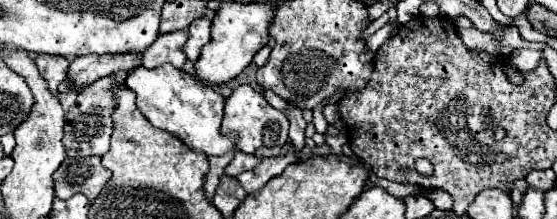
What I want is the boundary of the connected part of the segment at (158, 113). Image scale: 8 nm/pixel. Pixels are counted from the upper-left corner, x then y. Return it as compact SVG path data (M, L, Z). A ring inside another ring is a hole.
M170 63L160 65L158 69L136 67L126 75L124 87L136 93L136 107L154 127L180 137L190 149L204 151L206 155L224 155L234 149L234 137L222 137L220 133L220 123L224 117L224 97L202 85L190 73L176 69Z

